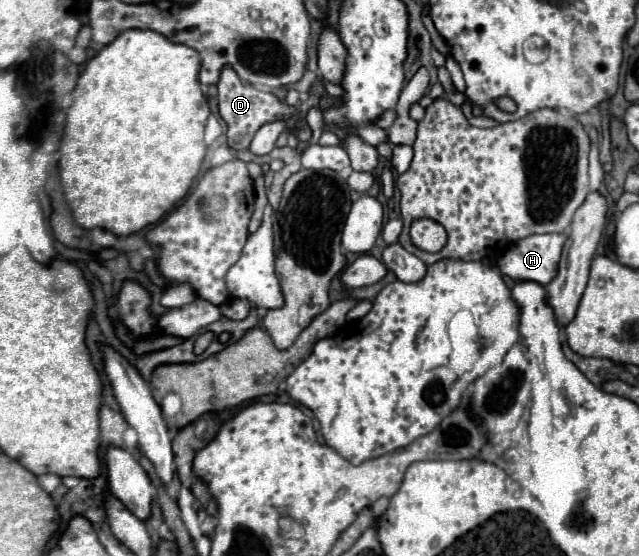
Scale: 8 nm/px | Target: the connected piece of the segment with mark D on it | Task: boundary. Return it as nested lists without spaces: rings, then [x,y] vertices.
[[[224,65],[222,67],[222,73],[220,73],[220,81],[218,81],[218,111],[220,111],[220,117],[226,121],[228,125],[228,145],[236,151],[244,151],[248,149],[254,133],[270,123],[270,121],[290,121],[298,111],[296,107],[288,105],[286,101],[280,101],[276,95],[272,93],[266,93],[266,91],[260,91],[256,89],[254,85],[250,83],[244,83],[238,73],[234,71],[232,65]]]

